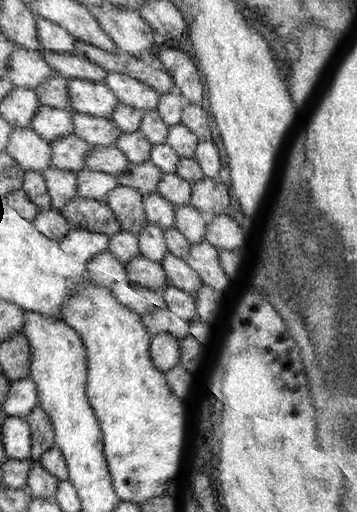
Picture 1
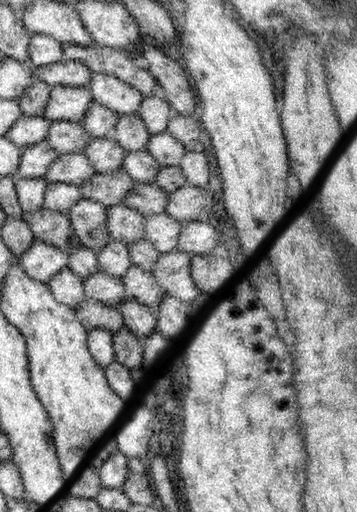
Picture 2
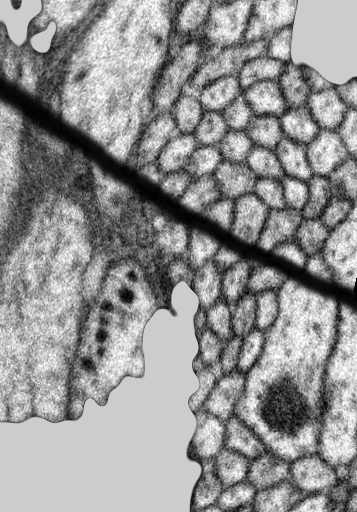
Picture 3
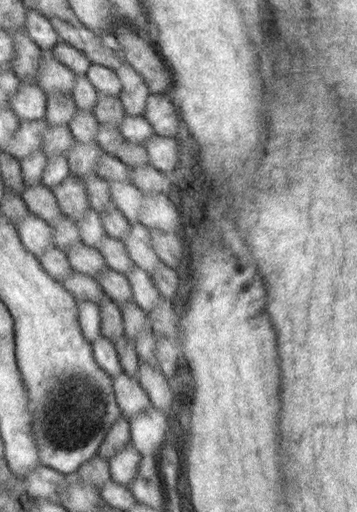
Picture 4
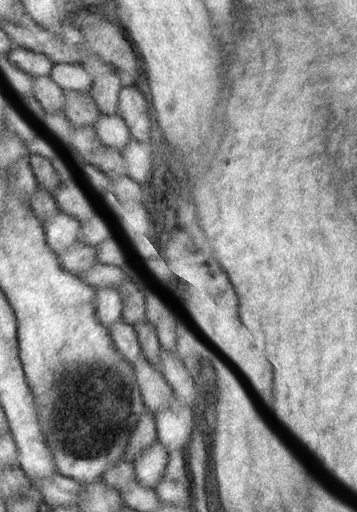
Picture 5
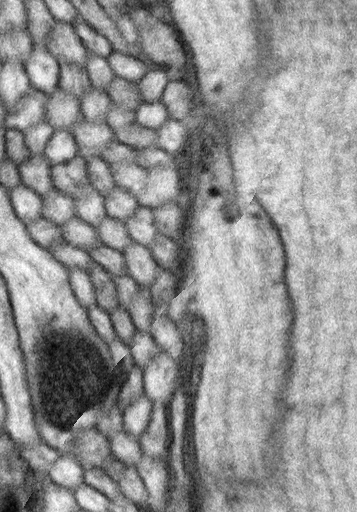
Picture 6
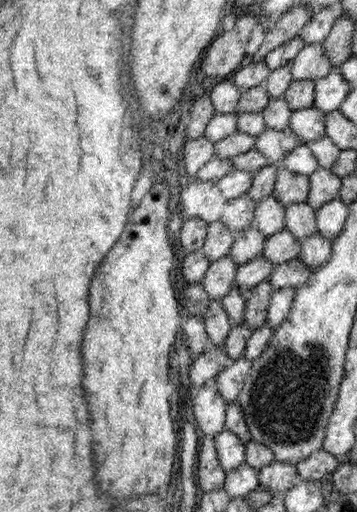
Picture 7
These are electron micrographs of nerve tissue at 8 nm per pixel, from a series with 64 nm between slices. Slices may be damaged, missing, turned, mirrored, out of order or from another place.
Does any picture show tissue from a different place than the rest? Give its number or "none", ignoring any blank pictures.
none

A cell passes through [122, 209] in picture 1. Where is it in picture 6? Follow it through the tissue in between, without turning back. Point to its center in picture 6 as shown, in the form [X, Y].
[70, 178]

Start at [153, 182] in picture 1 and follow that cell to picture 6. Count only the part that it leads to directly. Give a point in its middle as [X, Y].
[91, 137]

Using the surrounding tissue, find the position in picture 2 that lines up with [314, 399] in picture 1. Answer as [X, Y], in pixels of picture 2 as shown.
[311, 417]

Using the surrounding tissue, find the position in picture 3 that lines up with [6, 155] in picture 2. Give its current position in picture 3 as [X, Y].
[318, 159]

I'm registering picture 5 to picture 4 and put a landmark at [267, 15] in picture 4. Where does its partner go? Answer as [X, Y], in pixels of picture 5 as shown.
[239, 14]

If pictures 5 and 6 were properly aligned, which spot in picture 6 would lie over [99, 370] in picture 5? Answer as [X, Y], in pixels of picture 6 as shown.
[82, 349]

